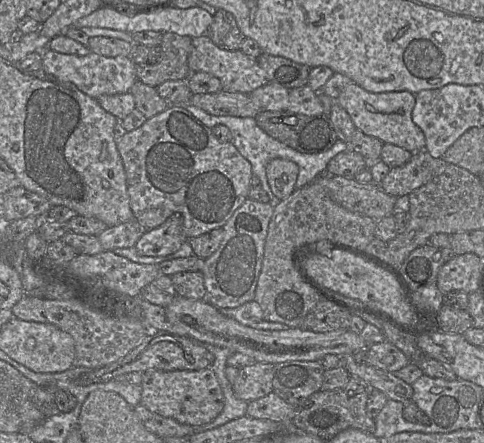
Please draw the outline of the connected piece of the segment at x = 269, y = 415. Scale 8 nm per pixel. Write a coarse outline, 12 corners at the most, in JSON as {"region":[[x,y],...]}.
{"region":[[274,392],[248,402],[246,416],[291,425],[294,406]]}

